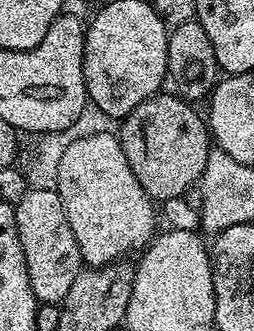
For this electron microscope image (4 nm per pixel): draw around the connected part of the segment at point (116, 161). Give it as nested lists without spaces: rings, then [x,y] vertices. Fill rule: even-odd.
[[[97,133],[96,136],[81,137],[63,150],[60,163],[57,165],[57,177],[54,190],[65,205],[69,217],[69,229],[77,237],[79,252],[87,267],[103,267],[106,263],[117,263],[128,258],[130,251],[139,253],[155,238],[156,204],[147,195],[129,167],[122,145],[114,134]]]

